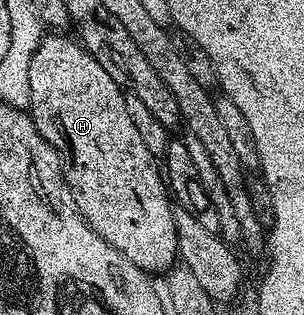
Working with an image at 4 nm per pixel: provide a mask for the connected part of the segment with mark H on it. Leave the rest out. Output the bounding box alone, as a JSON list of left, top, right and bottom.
[29,36,179,272]

